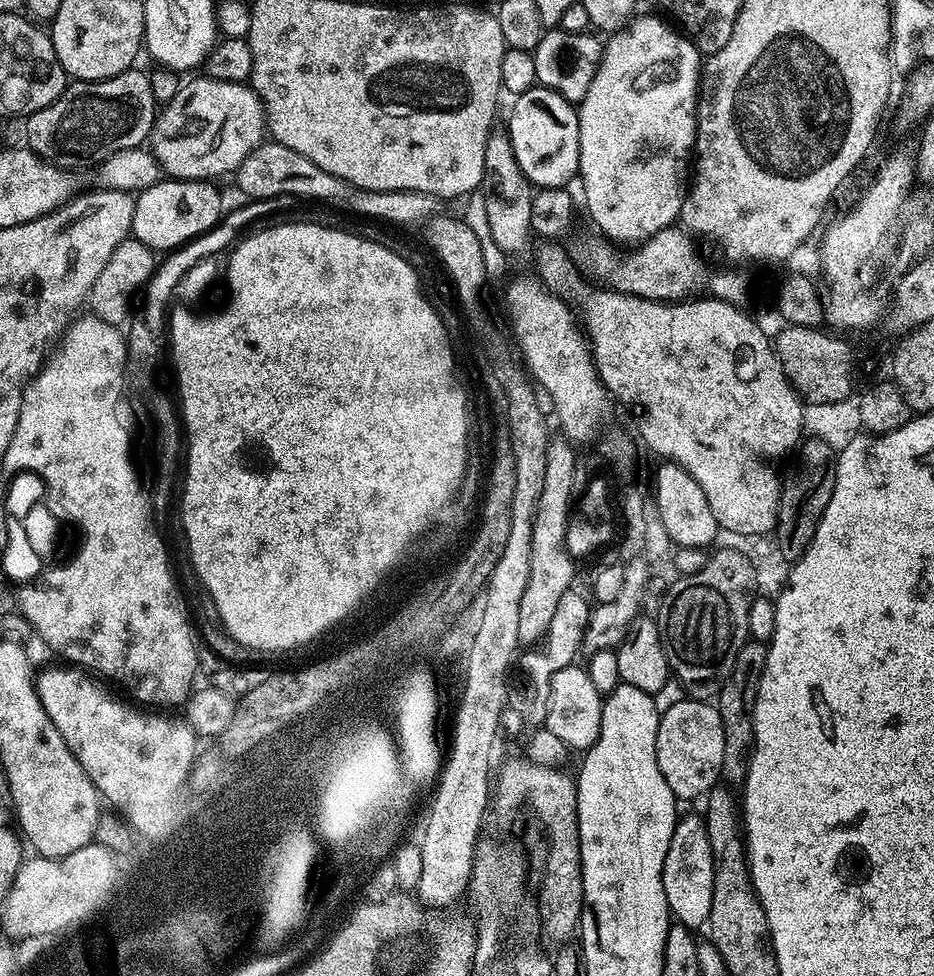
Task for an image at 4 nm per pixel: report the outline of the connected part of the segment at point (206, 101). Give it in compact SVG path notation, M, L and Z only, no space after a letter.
M201 74L197 80L185 79L181 83L178 94L174 94L174 98L163 105L159 109L156 122L152 126L152 134L150 137L150 151L152 155L156 157L157 162L160 164L161 169L173 180L205 180L209 181L210 176L224 176L235 173L240 163L248 155L251 154L254 149L260 147L266 140L266 121L264 119L264 103L258 98L258 94L247 83L235 84L234 82L226 82L225 80L214 80L207 74Z

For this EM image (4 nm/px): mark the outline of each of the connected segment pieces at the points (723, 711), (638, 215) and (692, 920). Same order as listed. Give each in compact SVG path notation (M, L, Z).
M745 640L734 658L734 666L720 687L718 709L722 718L722 729L725 731L725 756L723 779L729 785L743 785L744 775L748 772L748 758L752 751L752 707L756 705L756 691L760 685L760 674L764 671L764 660L768 650L763 640Z
M637 15L628 27L607 37L594 82L590 82L586 98L582 98L578 105L578 184L580 180L584 187L584 204L588 207L589 218L609 241L617 245L639 245L677 223L686 195L685 180L690 172L690 153L696 142L696 101L702 54L691 39L677 31L671 23L663 24L659 15L648 15L652 16Z
M684 815L677 821L663 863L663 890L673 919L693 930L703 927L713 906L713 851L703 817Z

